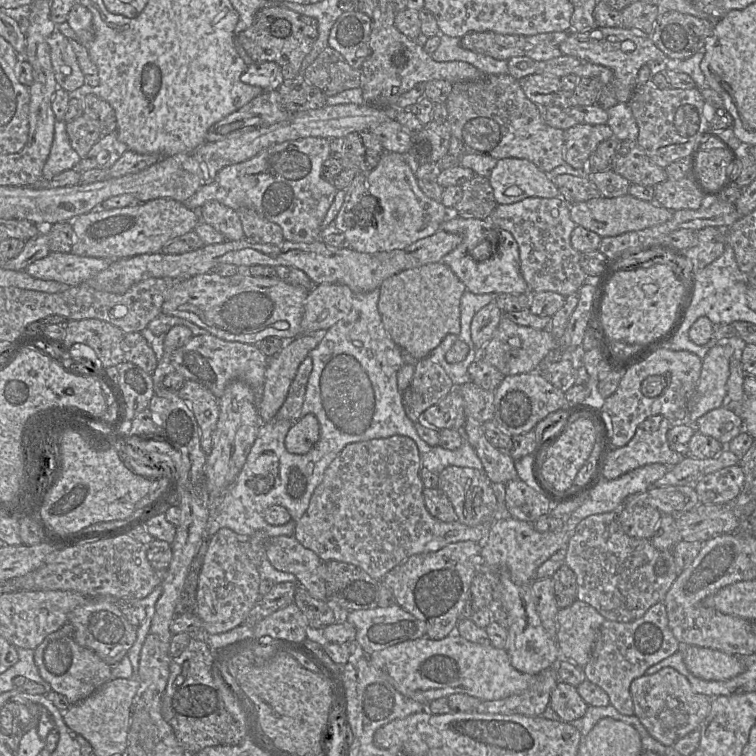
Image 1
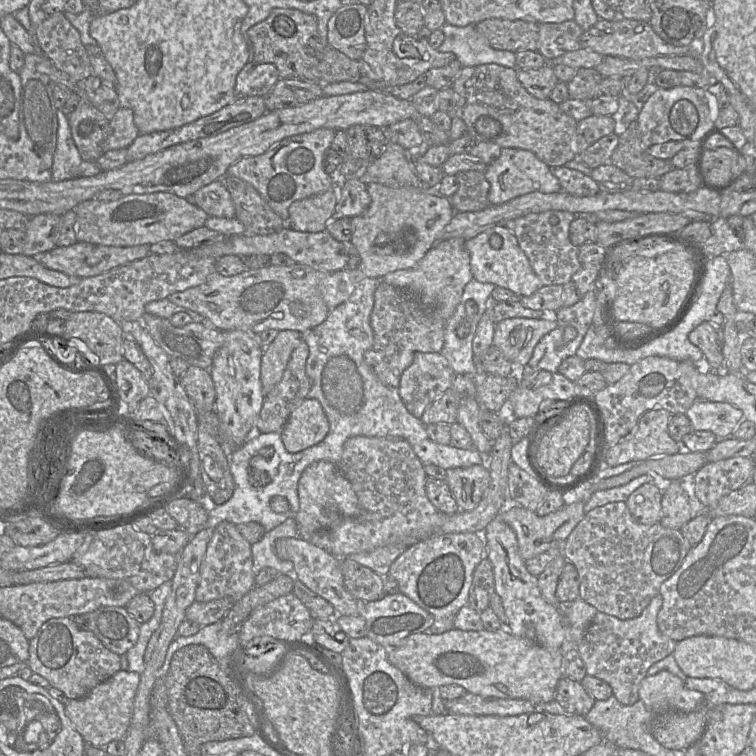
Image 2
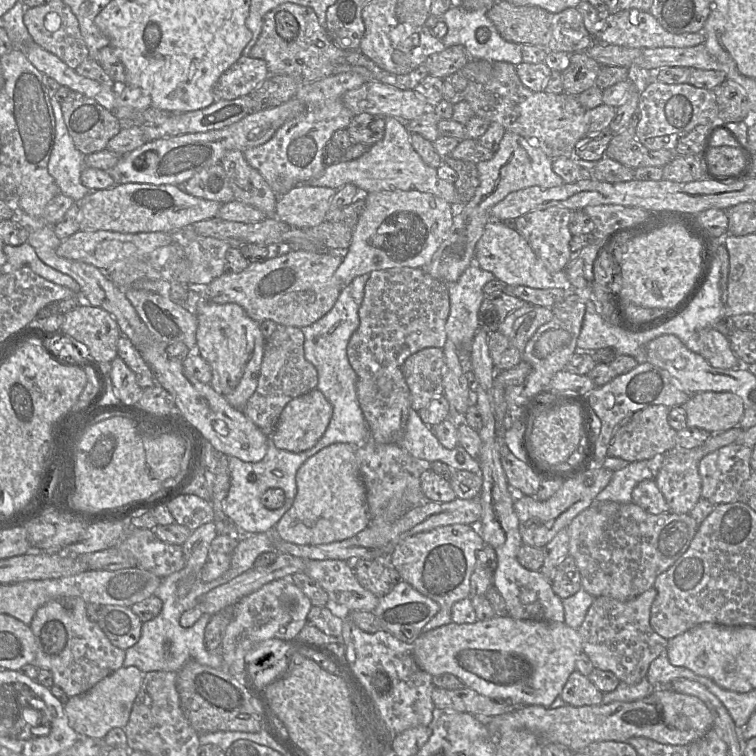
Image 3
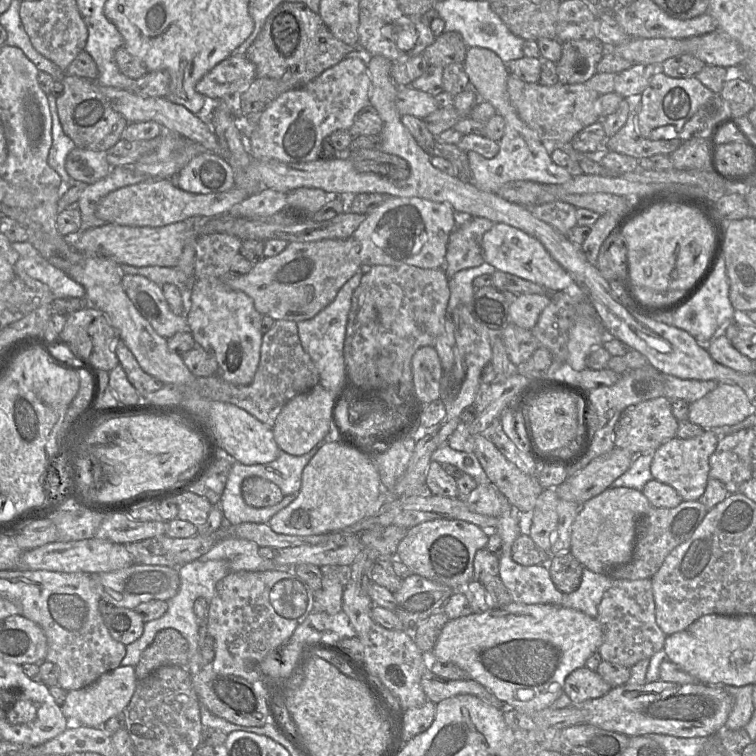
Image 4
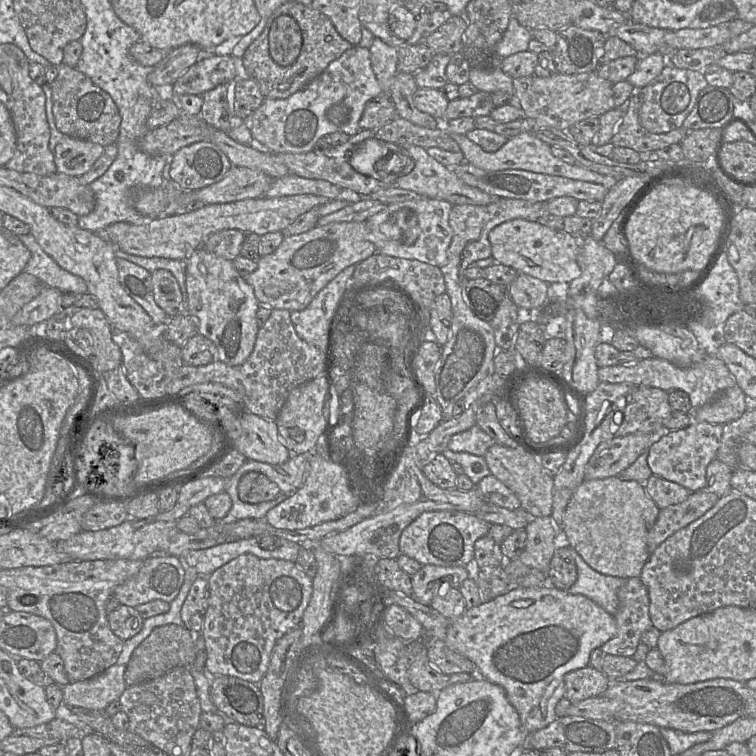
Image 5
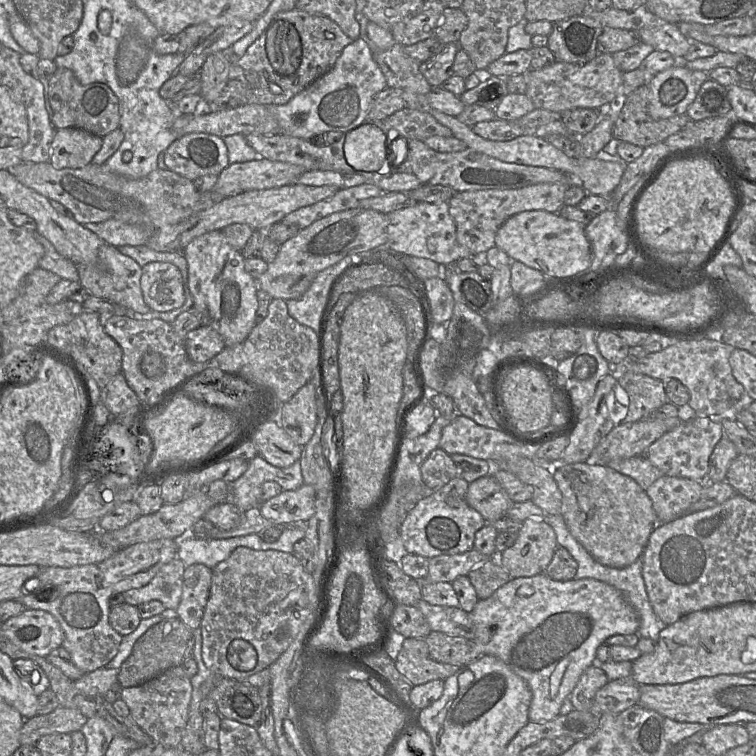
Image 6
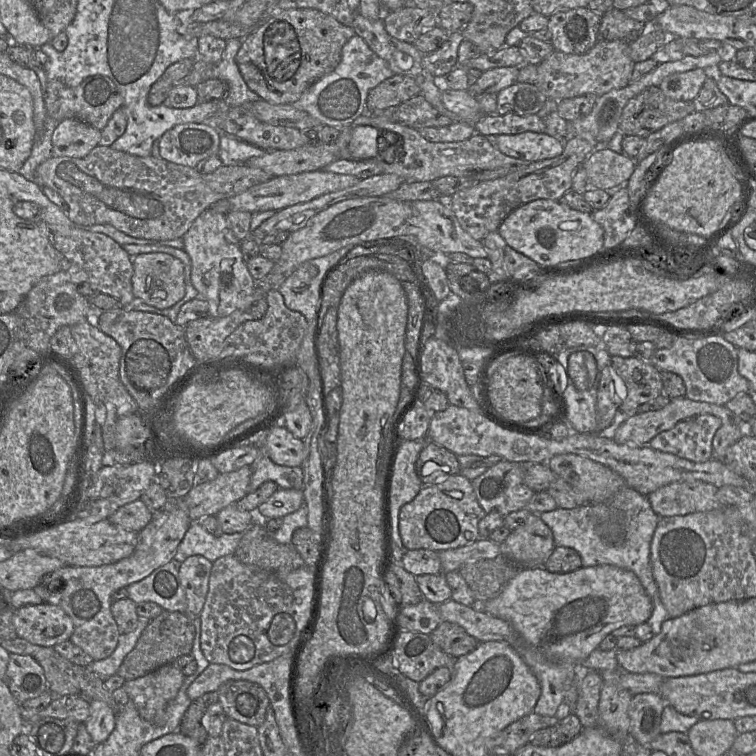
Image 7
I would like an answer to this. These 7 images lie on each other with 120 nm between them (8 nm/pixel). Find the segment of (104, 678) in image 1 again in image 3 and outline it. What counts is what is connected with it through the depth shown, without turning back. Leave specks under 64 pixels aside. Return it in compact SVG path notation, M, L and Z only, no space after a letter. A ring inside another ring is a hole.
M79 597L51 600L35 613L30 627L36 641L33 664L52 673L53 683L68 697L90 690L99 681L123 667L125 651L114 646L97 622L87 617L87 603Z

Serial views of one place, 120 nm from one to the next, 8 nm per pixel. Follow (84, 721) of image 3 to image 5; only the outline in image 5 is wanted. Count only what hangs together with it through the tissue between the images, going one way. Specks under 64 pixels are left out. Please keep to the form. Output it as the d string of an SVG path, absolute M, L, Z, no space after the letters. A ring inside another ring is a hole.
M114 664L92 678L66 684L62 687L63 704L70 708L104 711L109 704L119 700L123 691L127 688L124 679L125 669L126 665Z

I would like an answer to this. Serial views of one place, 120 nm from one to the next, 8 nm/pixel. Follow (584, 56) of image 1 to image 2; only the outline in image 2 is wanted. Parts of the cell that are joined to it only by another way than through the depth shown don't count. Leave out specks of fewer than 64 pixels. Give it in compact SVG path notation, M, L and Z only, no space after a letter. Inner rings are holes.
M619 8L614 9L617 11L616 19L604 20L599 19L595 25L585 30L580 37L580 47L593 50L603 56L617 56L628 59L642 59L655 56L667 55L687 55L691 49L690 45L687 46L673 46L663 41L652 29L649 22L642 22L632 19L625 19L620 17Z

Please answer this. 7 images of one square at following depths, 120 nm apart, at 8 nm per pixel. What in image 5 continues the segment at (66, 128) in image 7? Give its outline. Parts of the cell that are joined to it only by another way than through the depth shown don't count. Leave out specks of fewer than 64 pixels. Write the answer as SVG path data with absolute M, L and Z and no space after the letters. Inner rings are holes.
M64 135L53 152L56 170L80 177L92 168L103 149L99 144Z

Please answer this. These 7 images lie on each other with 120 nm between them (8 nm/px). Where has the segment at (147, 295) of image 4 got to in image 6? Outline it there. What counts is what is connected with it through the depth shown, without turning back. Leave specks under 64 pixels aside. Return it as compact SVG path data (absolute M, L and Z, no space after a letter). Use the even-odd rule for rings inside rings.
M103 243L98 250L97 264L80 263L75 265L80 285L90 295L108 300L117 307L130 309L135 314L147 315L151 310L143 299L140 287L142 267L132 258L120 253L116 247Z

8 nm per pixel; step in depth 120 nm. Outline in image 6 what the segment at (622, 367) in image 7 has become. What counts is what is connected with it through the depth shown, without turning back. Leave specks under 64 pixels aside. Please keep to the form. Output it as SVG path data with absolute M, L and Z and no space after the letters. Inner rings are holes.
M628 371L619 374L616 381L627 393L628 405L627 407L622 405L619 401L617 401L617 394L614 395L614 402L612 402L610 406L610 419L614 426L640 421L648 417L652 411L668 402L663 382L660 380L644 374Z

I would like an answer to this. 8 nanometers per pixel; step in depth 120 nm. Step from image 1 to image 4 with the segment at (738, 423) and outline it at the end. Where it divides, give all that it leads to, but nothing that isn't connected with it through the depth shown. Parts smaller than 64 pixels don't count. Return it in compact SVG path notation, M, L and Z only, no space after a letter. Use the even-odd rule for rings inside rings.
M719 384L716 389L689 405L688 420L704 429L735 425L753 413L752 396L741 387Z

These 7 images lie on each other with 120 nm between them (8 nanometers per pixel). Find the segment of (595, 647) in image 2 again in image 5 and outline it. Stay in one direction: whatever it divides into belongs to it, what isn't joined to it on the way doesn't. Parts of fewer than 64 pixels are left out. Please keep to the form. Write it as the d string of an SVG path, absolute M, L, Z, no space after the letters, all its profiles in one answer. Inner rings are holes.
M630 577L618 590L618 608L613 615L616 621L617 634L601 646L605 654L633 657L641 642L641 636L653 623L649 615L649 594L640 577Z

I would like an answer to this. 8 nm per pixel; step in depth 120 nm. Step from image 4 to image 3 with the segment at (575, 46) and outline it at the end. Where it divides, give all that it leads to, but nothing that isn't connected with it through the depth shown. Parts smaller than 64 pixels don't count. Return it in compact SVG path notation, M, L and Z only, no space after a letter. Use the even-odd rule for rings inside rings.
M585 52L572 53L569 66L561 73L564 92L572 96L578 96L595 86L601 67Z

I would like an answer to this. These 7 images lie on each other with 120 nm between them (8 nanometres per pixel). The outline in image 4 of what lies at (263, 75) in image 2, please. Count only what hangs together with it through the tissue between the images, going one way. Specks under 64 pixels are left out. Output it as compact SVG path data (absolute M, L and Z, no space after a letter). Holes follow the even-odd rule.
M233 54L205 74L195 90L212 99L238 96L256 77L254 63L245 55Z

